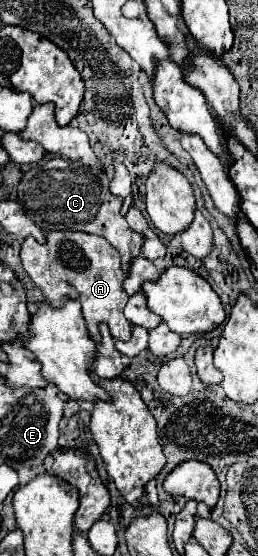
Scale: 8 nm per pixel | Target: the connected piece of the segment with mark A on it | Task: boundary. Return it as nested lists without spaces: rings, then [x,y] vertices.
[[[49,231],[45,243],[37,243],[33,237],[27,237],[21,245],[21,263],[35,285],[41,287],[45,299],[55,307],[67,299],[81,301],[87,331],[95,343],[99,339],[99,323],[107,323],[115,339],[129,339],[131,323],[123,315],[125,299],[129,299],[129,295],[121,287],[125,273],[117,251],[113,251],[105,239],[81,231]]]

